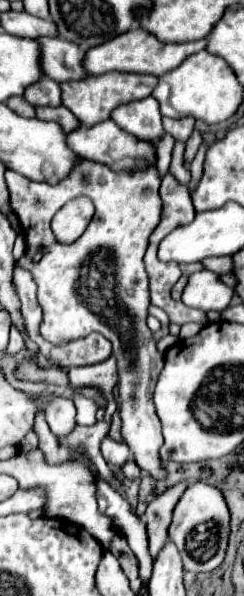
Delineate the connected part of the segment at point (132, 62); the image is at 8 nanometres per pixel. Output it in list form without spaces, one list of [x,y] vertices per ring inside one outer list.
[[[132,27],[130,31],[114,37],[112,41],[104,45],[96,45],[88,49],[84,57],[84,69],[88,75],[102,75],[108,71],[126,71],[126,73],[148,73],[148,75],[164,75],[172,69],[176,69],[188,55],[202,51],[206,47],[206,41],[192,41],[192,43],[162,43],[152,33],[148,33],[142,27]]]

